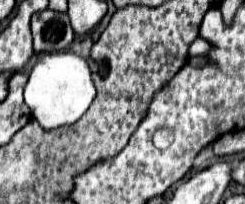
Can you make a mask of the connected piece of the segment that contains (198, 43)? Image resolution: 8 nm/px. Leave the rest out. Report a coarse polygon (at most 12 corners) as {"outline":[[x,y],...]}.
{"outline":[[198,36],[190,45],[190,56],[212,52],[210,42]]}

